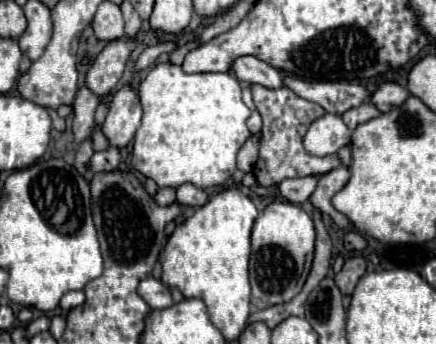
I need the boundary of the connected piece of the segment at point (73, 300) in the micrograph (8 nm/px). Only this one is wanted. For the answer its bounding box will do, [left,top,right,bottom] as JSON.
[60,292,86,310]

